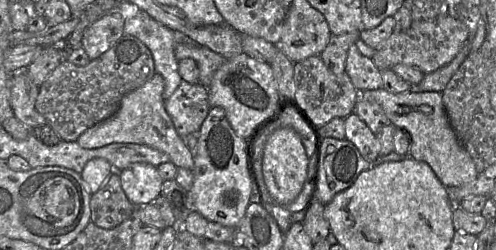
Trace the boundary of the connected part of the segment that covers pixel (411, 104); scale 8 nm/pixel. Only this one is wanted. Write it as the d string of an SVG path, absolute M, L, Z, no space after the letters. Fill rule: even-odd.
M381 87L360 92L359 98L378 104L388 117L390 124L405 131L410 139L408 156L426 162L448 190L464 186L479 175L473 159L462 146L449 123L442 93L411 89L394 94Z

